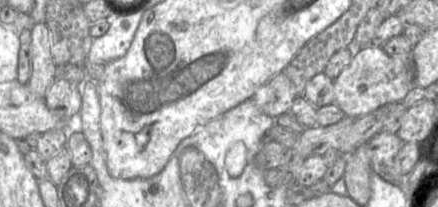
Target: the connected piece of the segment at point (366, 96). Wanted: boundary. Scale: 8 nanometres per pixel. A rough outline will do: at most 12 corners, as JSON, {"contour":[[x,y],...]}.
{"contour":[[354,49],[334,80],[334,103],[359,118],[402,102],[411,59]]}

